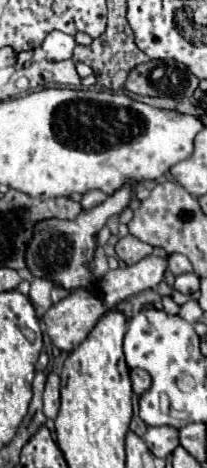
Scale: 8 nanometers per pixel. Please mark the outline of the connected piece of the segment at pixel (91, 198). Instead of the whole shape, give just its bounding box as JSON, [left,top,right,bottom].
[81,190,105,210]

